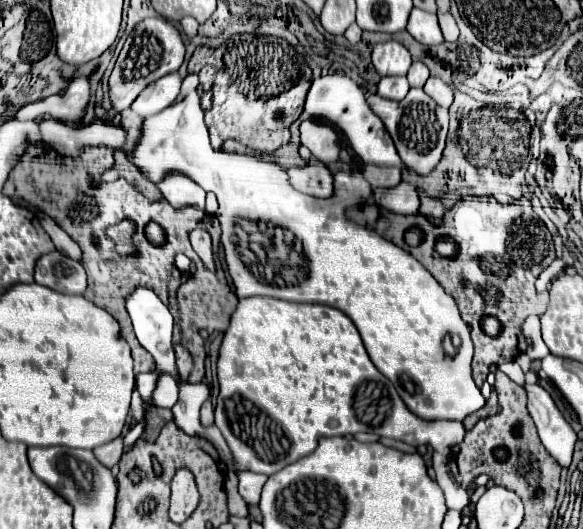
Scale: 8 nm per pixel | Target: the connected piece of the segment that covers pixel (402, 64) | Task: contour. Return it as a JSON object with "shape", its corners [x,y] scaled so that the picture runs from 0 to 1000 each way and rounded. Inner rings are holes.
{"shape":[[[684,78],[647,81],[640,89],[640,123],[657,142],[698,142],[705,127],[705,104]]]}

